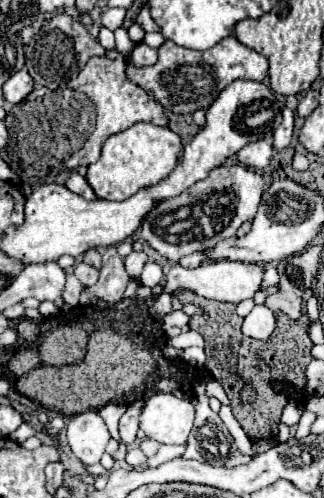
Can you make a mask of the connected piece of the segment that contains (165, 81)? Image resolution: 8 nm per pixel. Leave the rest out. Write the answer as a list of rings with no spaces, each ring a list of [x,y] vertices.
[[[226,36],[214,48],[198,52],[182,48],[166,40],[158,48],[158,62],[152,66],[128,66],[126,76],[130,82],[138,84],[152,96],[166,112],[174,114],[192,114],[196,110],[208,110],[208,106],[218,98],[218,94],[234,80],[256,80],[262,82],[268,74],[268,60],[240,44],[234,36]]]

